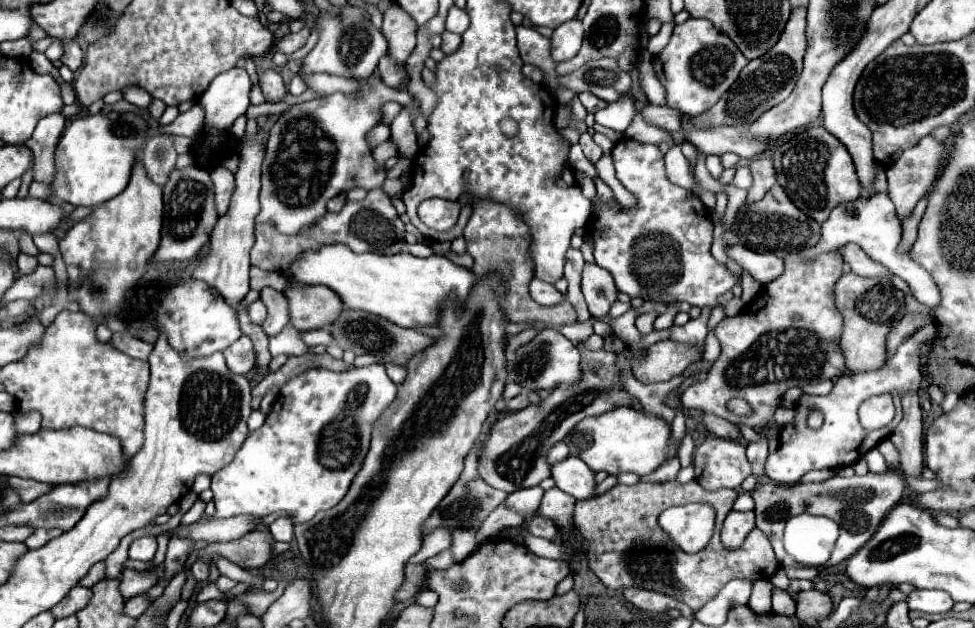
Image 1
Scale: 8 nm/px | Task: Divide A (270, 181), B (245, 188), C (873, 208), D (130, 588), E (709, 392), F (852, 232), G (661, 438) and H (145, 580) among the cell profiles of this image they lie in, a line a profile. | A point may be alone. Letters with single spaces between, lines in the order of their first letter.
A
B
C F
D H
E
G

